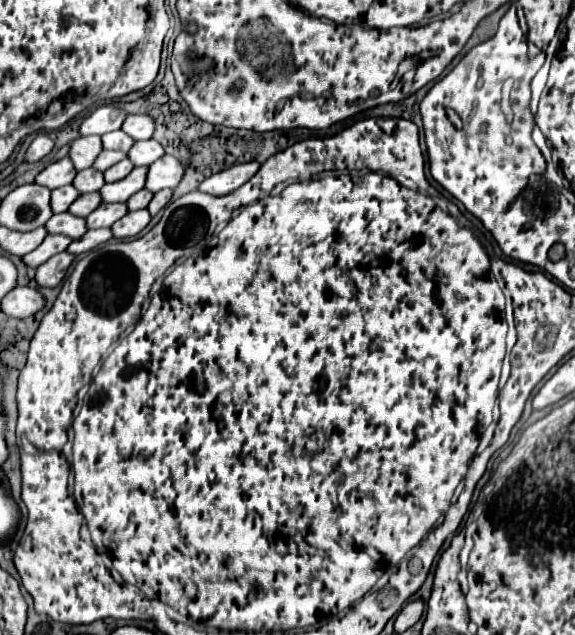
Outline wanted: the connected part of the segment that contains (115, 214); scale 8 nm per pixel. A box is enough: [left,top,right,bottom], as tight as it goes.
[86,203,128,229]

